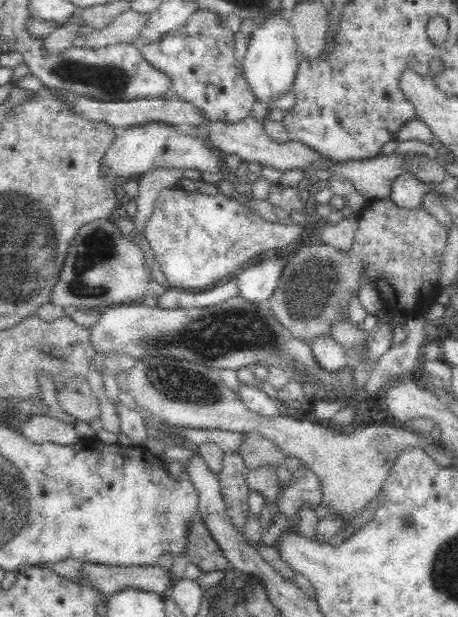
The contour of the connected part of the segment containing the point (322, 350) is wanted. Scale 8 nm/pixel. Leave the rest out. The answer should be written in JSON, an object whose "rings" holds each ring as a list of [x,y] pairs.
{"rings":[[[319,338],[310,348],[313,359],[324,372],[337,374],[337,372],[347,369],[351,362],[351,356],[347,350],[332,338]]]}

